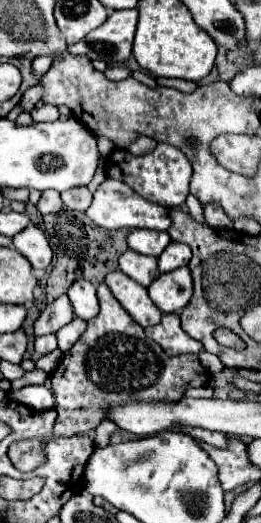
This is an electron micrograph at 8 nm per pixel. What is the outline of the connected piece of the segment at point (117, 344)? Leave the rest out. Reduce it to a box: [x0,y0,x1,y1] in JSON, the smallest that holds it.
[51,284,207,436]

